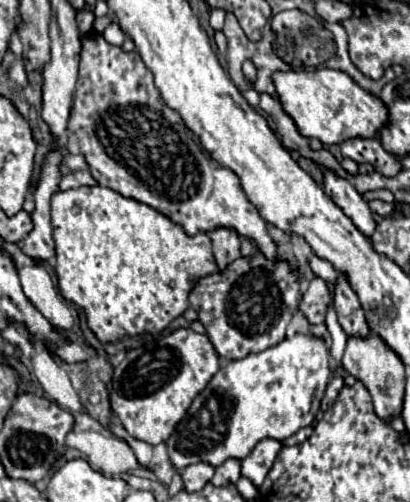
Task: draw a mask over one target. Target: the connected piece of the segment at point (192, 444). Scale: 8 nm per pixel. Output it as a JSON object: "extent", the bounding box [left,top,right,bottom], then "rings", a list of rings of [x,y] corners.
{"extent":[167,334,331,470],"rings":[[[295,334],[293,338],[285,338],[277,346],[271,346],[263,352],[249,354],[243,360],[231,360],[219,368],[219,372],[211,378],[207,388],[193,400],[185,418],[177,424],[175,432],[167,440],[169,460],[177,470],[183,470],[197,462],[207,462],[213,468],[221,466],[227,458],[243,460],[251,454],[257,442],[265,438],[273,438],[283,442],[297,430],[309,426],[315,420],[319,410],[319,400],[325,394],[327,382],[331,378],[329,370],[329,348],[321,338],[311,334]]]}

